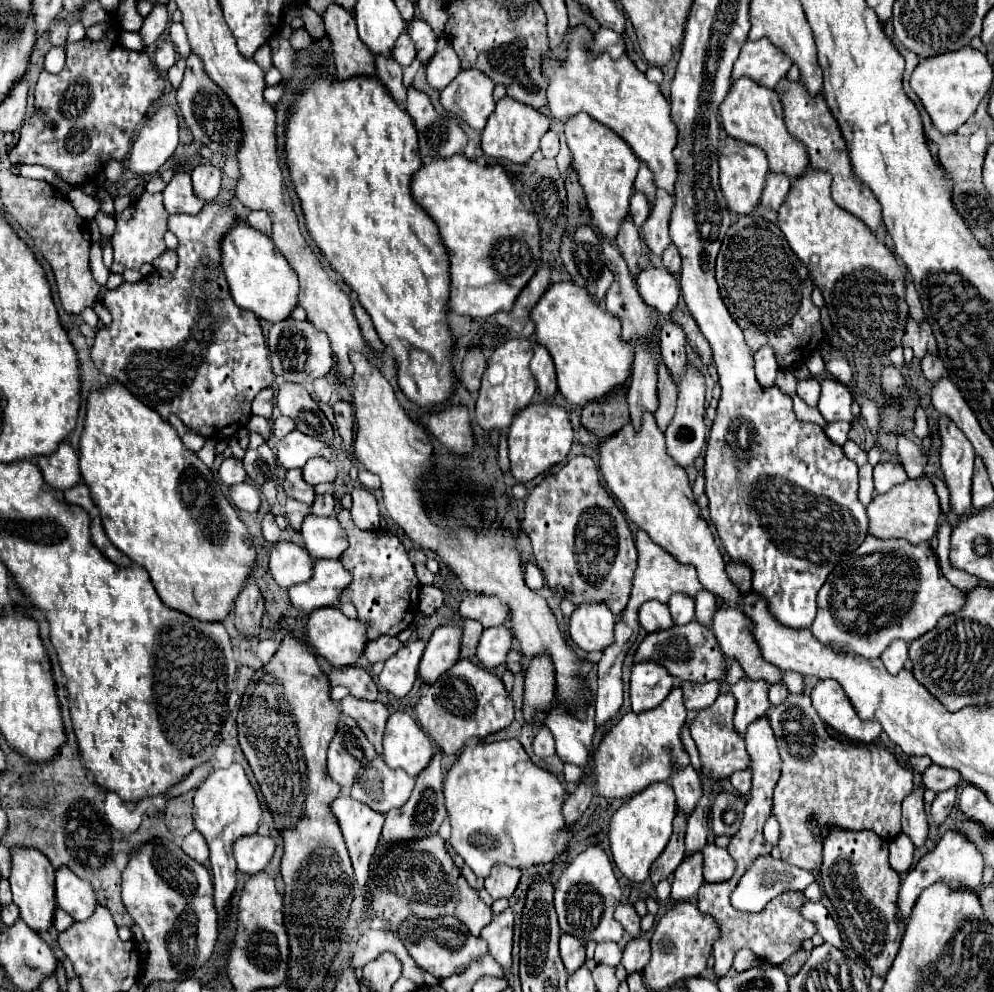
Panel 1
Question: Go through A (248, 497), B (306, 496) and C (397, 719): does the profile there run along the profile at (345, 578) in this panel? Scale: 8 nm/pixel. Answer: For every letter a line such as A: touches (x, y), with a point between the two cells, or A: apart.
A: apart
B: apart
C: apart

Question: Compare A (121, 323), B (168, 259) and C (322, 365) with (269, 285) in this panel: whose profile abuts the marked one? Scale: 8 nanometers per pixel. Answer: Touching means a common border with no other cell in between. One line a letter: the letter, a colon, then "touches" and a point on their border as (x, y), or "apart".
A: touches (233, 298)
B: apart
C: touches (281, 320)

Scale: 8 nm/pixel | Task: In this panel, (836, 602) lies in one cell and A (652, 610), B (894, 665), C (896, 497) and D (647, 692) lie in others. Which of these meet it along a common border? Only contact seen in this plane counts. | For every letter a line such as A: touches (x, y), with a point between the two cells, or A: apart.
A: apart
B: touches (891, 642)
C: touches (897, 538)
D: apart

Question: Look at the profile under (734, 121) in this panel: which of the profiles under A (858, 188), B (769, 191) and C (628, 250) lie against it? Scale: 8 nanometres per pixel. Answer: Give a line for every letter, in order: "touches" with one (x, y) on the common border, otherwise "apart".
A: touches (789, 130)
B: touches (781, 173)
C: apart

